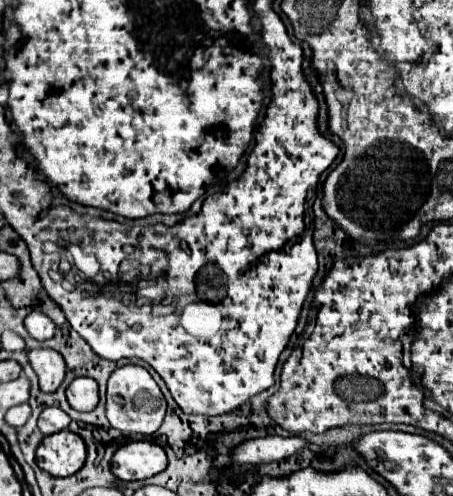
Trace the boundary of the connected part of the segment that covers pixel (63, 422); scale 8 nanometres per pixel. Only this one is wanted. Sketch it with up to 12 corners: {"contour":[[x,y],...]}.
{"contour":[[46,408],[38,418],[42,434],[54,434],[70,424],[62,408]]}

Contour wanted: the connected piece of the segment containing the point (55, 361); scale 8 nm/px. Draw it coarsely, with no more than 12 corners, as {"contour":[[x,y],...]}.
{"contour":[[30,350],[40,390],[56,392],[66,374],[60,352]]}

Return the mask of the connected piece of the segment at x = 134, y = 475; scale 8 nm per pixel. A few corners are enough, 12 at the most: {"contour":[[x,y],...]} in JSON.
{"contour":[[148,440],[122,444],[112,458],[120,480],[166,468],[166,452]]}

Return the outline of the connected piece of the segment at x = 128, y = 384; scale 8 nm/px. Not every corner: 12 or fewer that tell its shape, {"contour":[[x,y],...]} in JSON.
{"contour":[[136,364],[108,378],[106,416],[124,434],[154,434],[166,400]]}

